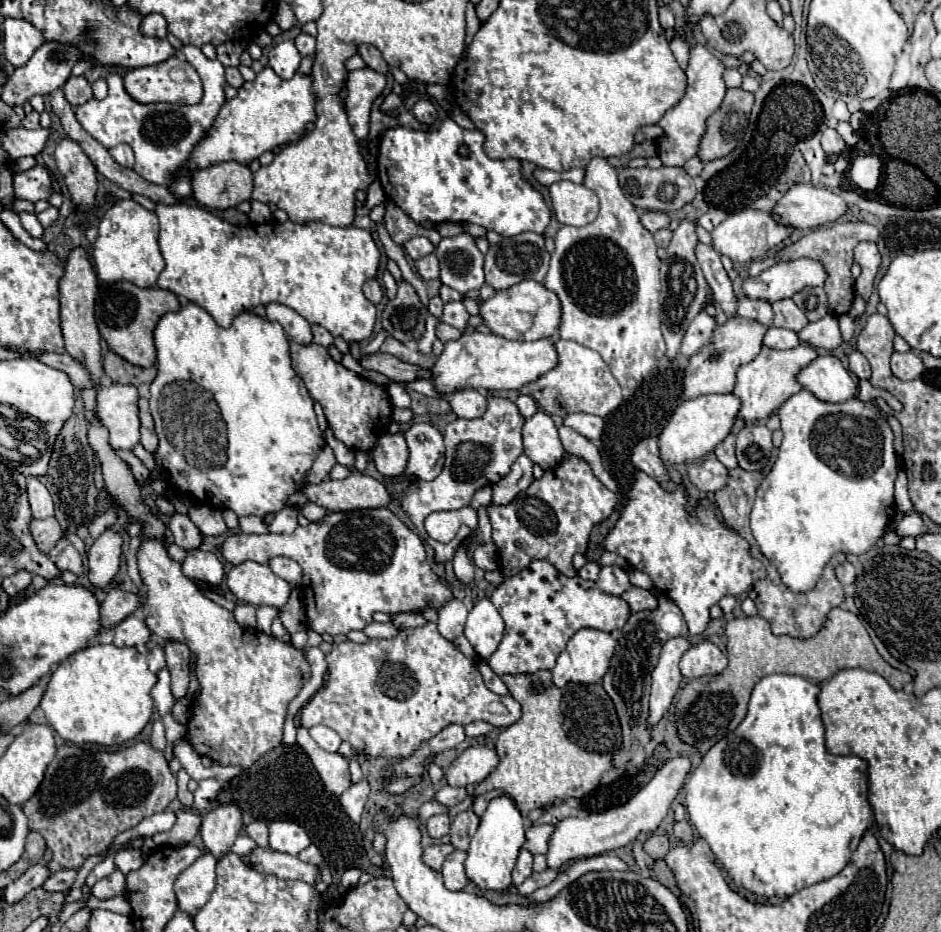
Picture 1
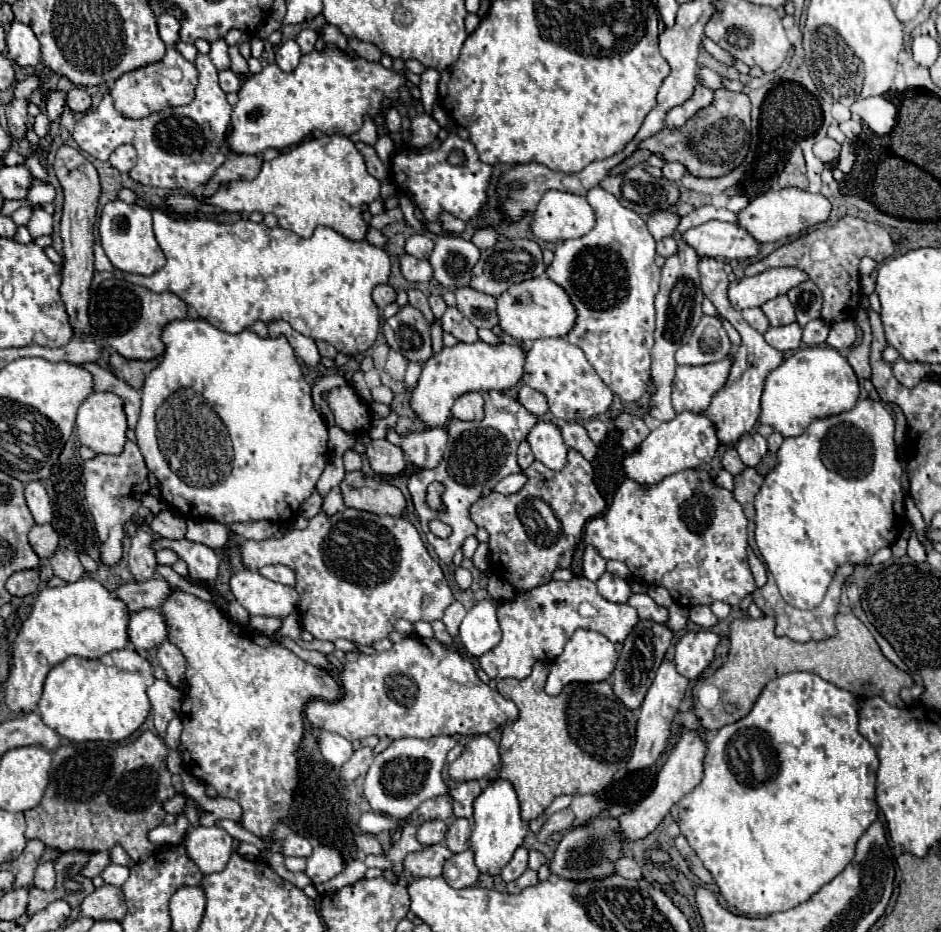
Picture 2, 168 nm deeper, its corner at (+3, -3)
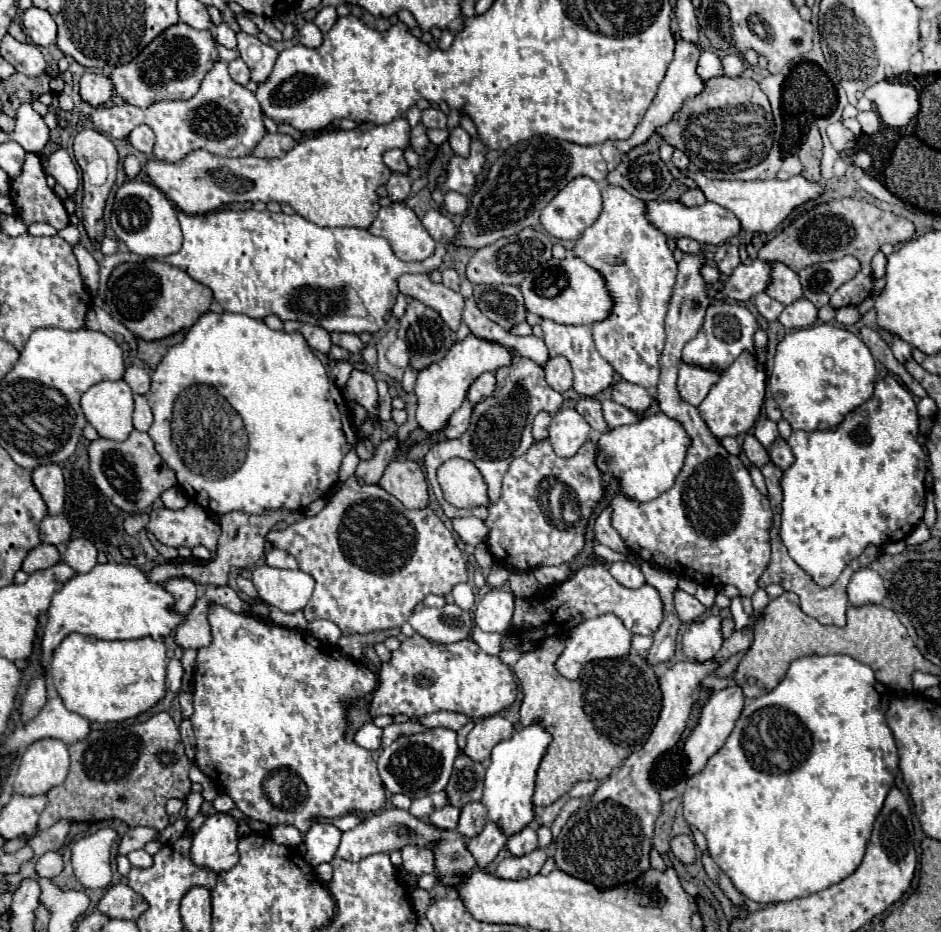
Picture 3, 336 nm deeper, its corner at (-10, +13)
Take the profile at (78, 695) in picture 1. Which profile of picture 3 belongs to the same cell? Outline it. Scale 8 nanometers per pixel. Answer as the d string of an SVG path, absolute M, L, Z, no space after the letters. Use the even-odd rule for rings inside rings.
M72 632L54 650L50 674L68 710L92 722L120 722L146 712L164 698L166 666L162 640L98 640Z

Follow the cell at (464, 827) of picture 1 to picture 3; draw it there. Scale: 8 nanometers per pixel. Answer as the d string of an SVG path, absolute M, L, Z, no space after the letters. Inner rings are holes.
M468 802L462 810L460 810L460 822L458 822L458 832L464 834L466 838L472 838L476 834L482 832L484 824L488 822L486 818L486 808L482 802Z

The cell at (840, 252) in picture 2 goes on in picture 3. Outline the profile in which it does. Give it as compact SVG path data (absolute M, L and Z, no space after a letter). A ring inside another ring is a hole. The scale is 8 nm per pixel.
M838 198L824 204L818 204L810 210L806 210L802 216L798 216L790 226L786 226L776 238L764 244L764 248L758 252L758 260L762 262L784 262L794 272L800 272L804 264L820 264L828 260L838 260L846 254L852 254L860 260L862 268L860 272L846 284L842 284L832 296L830 306L842 308L842 306L858 306L864 298L872 294L872 272L870 272L870 260L880 250L882 244L898 246L902 242L912 240L914 236L914 224L906 218L900 218L892 212L884 212L876 208L874 204L856 200L856 198Z

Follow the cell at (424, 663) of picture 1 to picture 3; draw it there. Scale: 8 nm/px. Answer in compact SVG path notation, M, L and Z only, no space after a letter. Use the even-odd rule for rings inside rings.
M414 634L392 652L392 660L382 664L378 674L378 688L370 702L370 714L406 714L422 718L432 712L450 710L460 712L472 720L494 716L508 708L516 698L516 682L510 668L498 658L480 650L472 640L460 644L432 644Z

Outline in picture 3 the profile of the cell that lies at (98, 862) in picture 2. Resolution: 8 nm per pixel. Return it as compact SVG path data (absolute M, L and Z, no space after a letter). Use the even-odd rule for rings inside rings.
M130 828L120 840L120 854L128 854L132 850L144 848L148 842L156 840L158 832L154 828Z

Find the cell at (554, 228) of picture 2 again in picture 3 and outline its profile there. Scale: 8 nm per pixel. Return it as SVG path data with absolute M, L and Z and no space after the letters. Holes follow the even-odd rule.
M574 178L572 182L568 182L558 194L556 198L544 208L540 222L546 228L546 232L550 236L554 236L556 240L562 242L574 242L580 238L580 234L600 216L602 212L602 194L600 194L600 186L592 180L592 178Z

